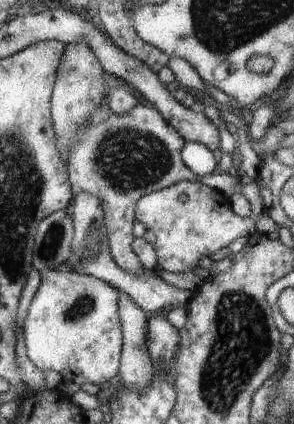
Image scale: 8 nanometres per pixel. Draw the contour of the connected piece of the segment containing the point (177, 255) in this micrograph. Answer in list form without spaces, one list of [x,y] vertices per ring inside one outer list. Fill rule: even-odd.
[[[180,181],[165,189],[144,195],[135,205],[135,219],[155,235],[155,243],[152,247],[158,269],[171,273],[187,273],[197,266],[201,257],[207,257],[217,249],[226,247],[237,237],[249,238],[256,233],[253,219],[237,216],[231,210],[228,196],[199,182]]]

